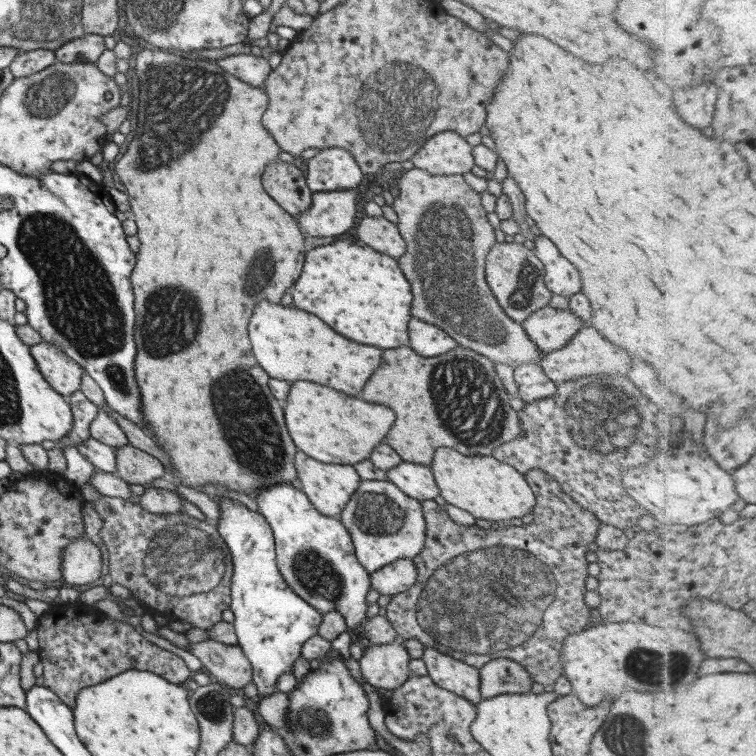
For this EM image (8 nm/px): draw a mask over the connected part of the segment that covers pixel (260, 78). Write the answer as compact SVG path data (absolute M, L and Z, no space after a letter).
M235 54L213 61L213 64L231 74L234 78L253 86L262 88L265 78L271 70L267 60L261 56L249 54Z

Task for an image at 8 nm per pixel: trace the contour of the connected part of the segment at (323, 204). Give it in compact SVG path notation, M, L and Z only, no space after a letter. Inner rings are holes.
M358 187L353 190L333 190L312 193L308 210L297 215L297 224L307 236L327 238L338 236L355 226L355 199Z

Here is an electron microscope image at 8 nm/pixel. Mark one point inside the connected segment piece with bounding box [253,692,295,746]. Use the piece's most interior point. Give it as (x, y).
(272, 709)

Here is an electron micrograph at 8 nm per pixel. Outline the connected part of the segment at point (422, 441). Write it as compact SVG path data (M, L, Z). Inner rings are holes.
M408 345L383 350L381 364L363 386L361 398L365 402L383 404L393 410L395 422L393 428L385 434L385 444L393 448L403 462L429 466L433 450L440 447L453 448L465 456L489 456L497 446L516 438L520 432L516 412L509 406L508 394L495 373L494 363L461 345L433 358L415 354ZM457 388L465 394L465 402L468 404L462 413L459 410L461 394Z

